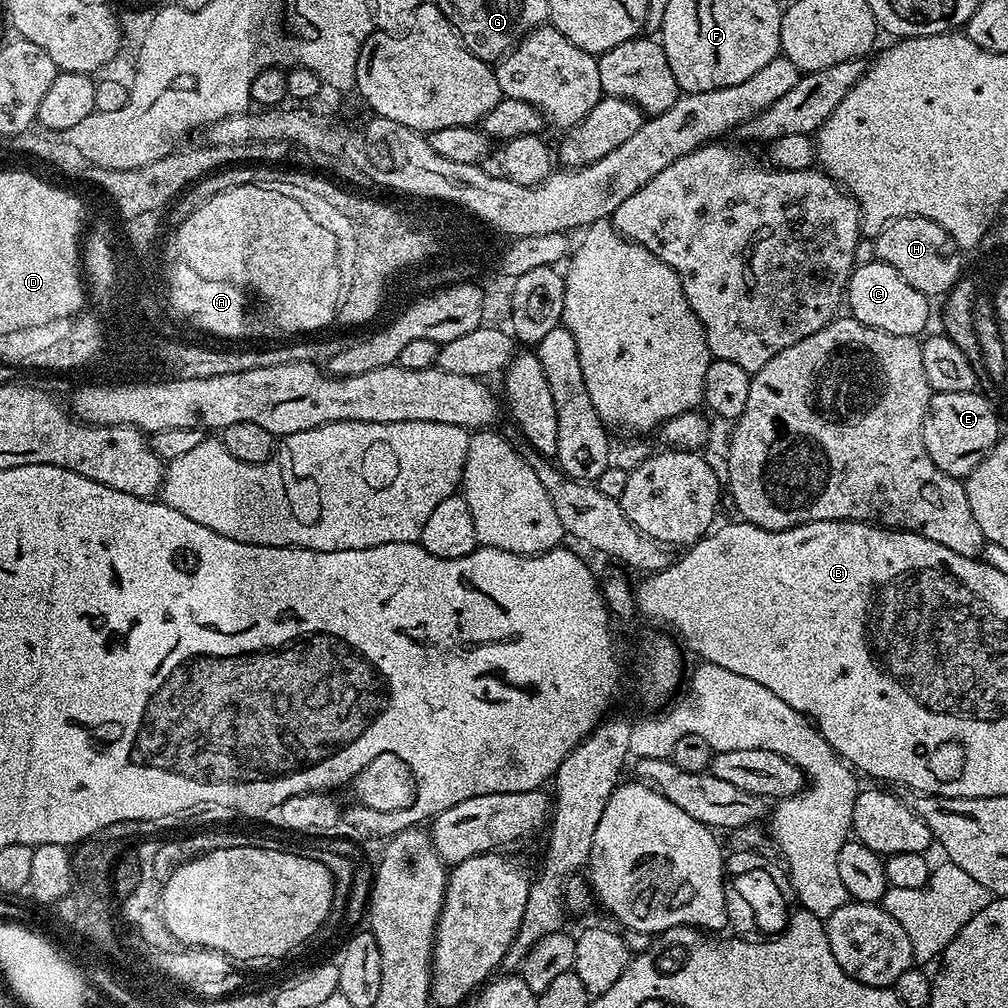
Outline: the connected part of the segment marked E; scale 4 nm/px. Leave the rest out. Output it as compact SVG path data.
M983 391L933 392L924 415L922 438L926 454L948 476L967 478L1002 435L996 408Z

